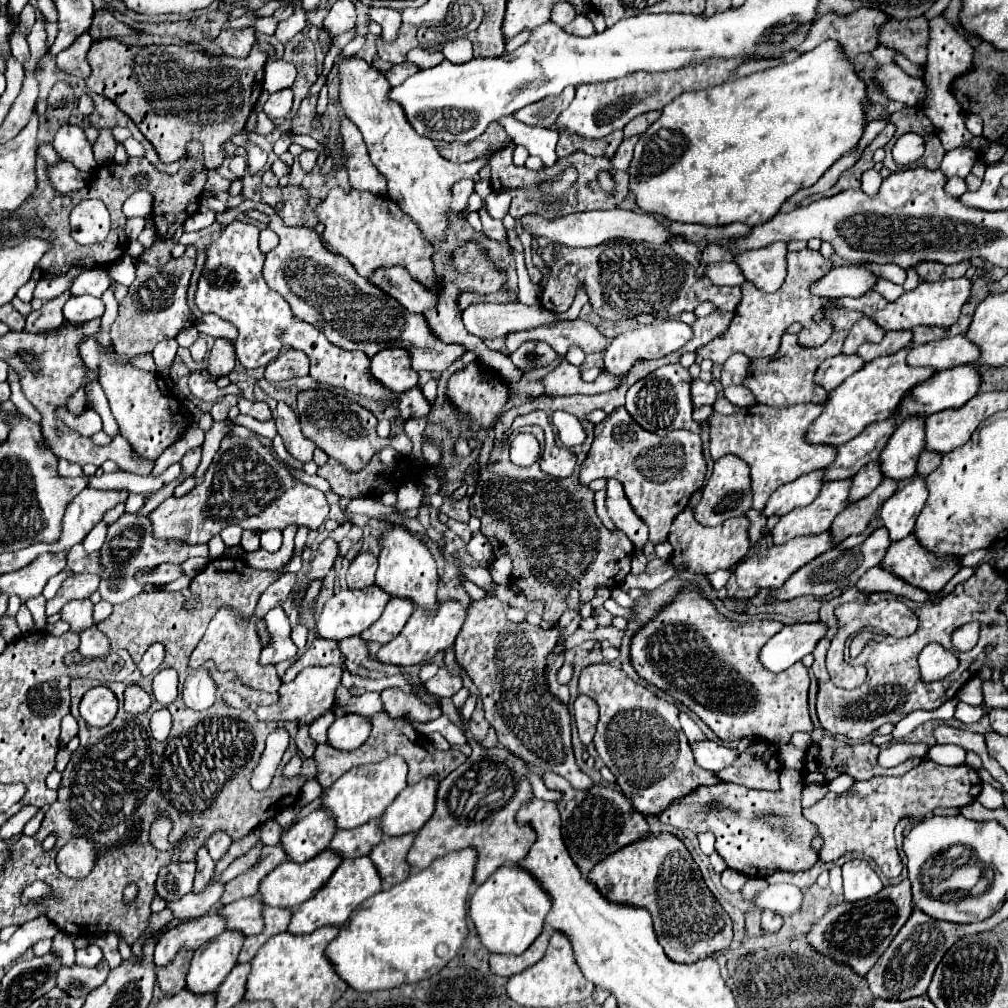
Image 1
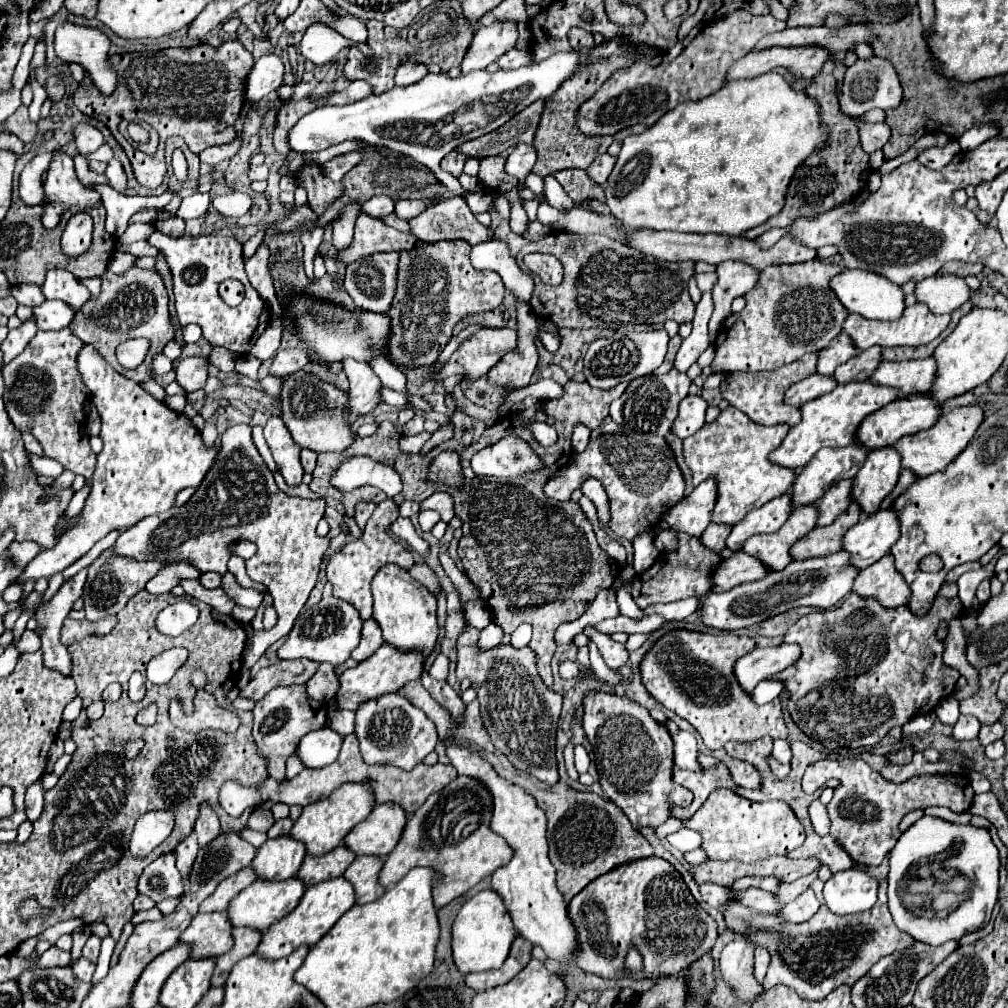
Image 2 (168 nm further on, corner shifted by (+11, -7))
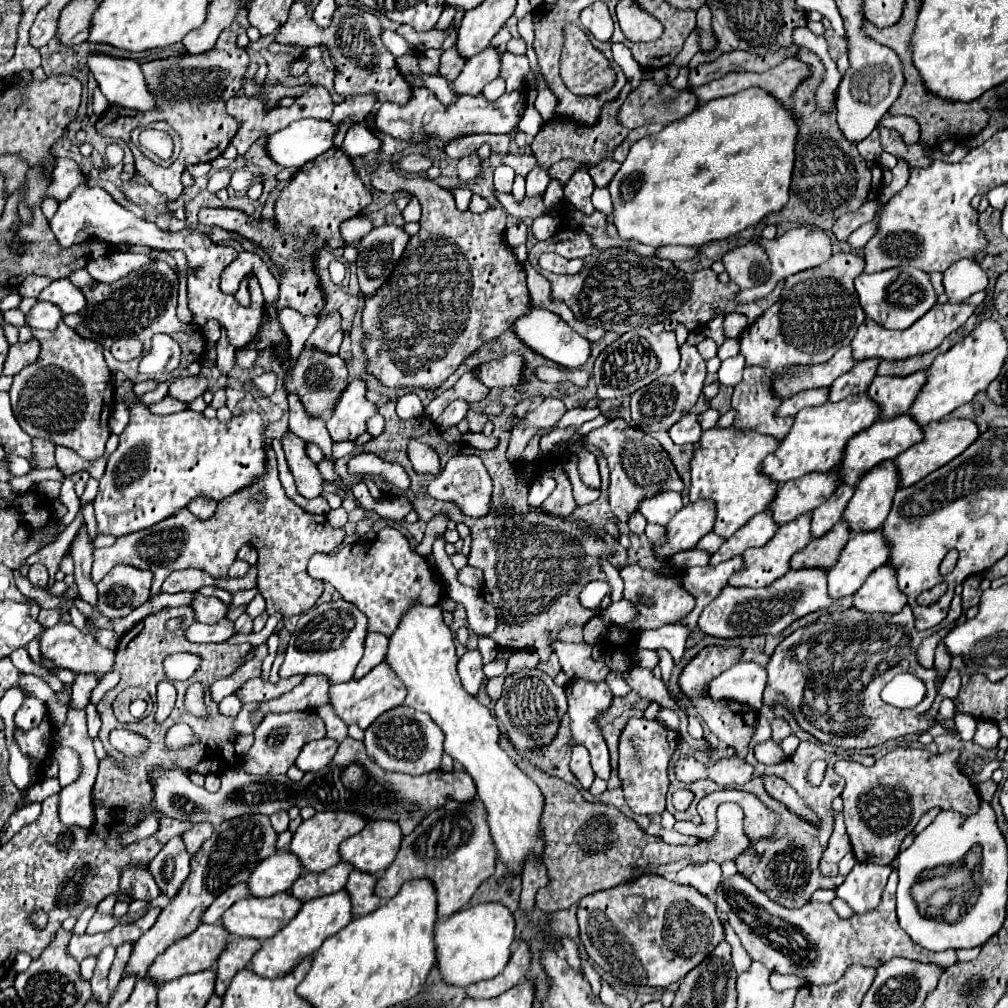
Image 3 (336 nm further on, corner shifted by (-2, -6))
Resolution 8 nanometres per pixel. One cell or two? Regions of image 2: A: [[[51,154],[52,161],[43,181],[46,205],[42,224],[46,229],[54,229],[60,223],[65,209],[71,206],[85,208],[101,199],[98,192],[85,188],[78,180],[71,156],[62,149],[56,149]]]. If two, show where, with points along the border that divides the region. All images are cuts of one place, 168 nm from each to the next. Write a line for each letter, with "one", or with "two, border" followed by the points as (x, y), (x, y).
A: one

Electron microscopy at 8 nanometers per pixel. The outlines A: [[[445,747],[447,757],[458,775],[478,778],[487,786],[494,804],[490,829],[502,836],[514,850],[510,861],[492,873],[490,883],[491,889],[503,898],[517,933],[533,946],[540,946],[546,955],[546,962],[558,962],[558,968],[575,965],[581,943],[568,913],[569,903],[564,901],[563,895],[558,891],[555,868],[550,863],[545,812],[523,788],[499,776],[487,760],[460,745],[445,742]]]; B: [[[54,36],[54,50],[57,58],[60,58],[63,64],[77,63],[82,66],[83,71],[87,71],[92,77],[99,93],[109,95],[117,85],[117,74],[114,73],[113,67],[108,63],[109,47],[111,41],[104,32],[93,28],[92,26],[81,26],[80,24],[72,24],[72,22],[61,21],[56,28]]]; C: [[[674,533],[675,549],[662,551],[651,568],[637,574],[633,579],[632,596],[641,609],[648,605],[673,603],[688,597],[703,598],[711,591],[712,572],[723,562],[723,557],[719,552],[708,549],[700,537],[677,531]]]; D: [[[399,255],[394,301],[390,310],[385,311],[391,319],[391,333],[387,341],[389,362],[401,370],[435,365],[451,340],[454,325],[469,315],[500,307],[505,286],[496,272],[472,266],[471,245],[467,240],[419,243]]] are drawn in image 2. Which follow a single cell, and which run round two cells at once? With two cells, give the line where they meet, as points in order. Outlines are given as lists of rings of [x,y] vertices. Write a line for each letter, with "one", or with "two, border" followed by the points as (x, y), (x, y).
A: one
B: one
C: one
D: one

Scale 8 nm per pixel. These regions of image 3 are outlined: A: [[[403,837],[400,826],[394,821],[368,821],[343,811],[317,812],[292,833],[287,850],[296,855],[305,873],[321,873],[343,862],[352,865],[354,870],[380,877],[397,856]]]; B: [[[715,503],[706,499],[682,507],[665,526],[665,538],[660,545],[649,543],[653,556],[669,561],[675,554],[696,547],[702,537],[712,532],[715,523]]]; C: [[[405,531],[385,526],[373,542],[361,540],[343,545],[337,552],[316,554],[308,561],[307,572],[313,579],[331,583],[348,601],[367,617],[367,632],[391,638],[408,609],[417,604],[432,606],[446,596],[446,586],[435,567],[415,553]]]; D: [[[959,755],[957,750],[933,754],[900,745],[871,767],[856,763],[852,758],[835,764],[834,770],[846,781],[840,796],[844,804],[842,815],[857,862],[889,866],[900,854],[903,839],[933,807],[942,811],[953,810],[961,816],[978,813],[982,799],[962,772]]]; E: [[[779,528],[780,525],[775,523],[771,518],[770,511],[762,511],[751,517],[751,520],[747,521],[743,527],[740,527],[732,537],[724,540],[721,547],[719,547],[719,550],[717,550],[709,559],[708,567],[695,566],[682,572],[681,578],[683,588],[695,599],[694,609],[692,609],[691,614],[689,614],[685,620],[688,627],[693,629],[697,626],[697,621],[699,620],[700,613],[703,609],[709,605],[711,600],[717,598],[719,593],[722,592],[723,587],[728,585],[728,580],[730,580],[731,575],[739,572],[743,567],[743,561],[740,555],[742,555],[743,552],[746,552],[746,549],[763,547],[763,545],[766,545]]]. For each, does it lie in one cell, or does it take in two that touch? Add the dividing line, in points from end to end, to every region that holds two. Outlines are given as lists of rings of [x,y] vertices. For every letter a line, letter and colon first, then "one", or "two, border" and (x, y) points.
A: two, border (368, 821), (361, 830), (348, 836), (339, 845), (338, 854), (340, 861)
B: one
C: one
D: one
E: two, border (739, 556), (735, 555), (709, 566)

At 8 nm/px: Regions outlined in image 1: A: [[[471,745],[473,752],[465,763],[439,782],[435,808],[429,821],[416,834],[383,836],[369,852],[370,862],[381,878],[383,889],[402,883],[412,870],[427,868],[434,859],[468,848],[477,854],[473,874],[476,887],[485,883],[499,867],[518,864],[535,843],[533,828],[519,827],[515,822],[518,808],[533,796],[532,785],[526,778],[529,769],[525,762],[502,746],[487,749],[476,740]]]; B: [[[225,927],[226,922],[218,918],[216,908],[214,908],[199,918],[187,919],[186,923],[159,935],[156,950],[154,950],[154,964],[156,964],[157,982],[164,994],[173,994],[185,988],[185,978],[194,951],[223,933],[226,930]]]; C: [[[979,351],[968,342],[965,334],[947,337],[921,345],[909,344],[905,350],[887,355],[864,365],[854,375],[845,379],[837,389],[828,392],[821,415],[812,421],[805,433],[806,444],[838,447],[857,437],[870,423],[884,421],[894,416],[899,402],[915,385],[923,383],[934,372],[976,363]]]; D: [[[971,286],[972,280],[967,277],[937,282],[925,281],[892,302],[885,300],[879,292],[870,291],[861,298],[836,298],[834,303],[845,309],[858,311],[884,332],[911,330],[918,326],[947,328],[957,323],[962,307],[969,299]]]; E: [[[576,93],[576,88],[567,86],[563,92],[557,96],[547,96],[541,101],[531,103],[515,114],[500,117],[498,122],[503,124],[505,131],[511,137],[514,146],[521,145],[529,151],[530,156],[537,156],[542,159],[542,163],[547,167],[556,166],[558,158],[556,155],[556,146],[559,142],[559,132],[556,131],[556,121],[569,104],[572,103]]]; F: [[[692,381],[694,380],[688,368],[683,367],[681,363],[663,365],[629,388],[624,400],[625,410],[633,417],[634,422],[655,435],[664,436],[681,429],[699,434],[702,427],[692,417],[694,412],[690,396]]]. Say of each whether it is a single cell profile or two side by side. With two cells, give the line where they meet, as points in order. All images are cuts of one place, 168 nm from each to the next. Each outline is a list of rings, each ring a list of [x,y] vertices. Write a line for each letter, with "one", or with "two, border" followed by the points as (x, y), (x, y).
A: two, border (415, 834), (405, 856), (405, 862), (412, 869)
B: two, border (193, 952), (183, 949), (170, 965), (156, 967)
C: two, border (912, 345), (906, 352), (905, 361), (911, 366), (925, 366), (934, 371)
D: one
E: two, border (513, 114), (512, 116), (521, 122), (546, 128), (555, 128)
F: one

